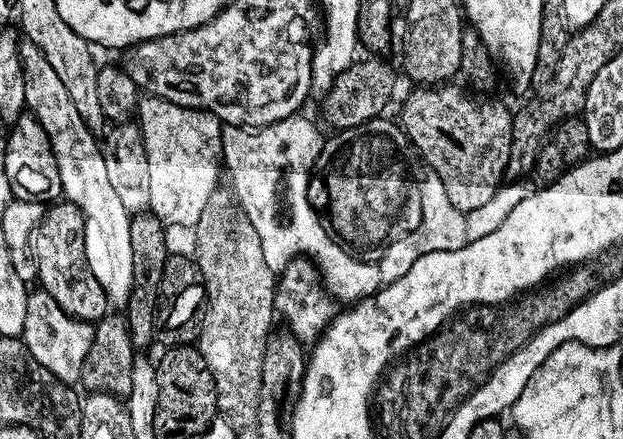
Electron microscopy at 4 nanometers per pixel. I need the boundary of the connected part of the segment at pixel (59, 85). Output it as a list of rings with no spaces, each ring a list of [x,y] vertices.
[[[22,40],[18,44],[18,59],[21,63],[21,71],[24,77],[24,101],[26,110],[34,115],[43,126],[43,131],[48,137],[55,155],[57,167],[59,167],[59,177],[62,194],[64,198],[73,204],[84,215],[84,252],[87,256],[88,268],[94,274],[95,279],[103,287],[106,299],[117,309],[124,308],[128,297],[132,293],[133,266],[132,250],[130,244],[129,227],[131,213],[127,211],[120,198],[112,188],[111,181],[108,180],[106,154],[101,153],[92,133],[86,123],[81,119],[79,111],[71,97],[72,90],[68,84],[51,68],[43,53],[29,40]]]

